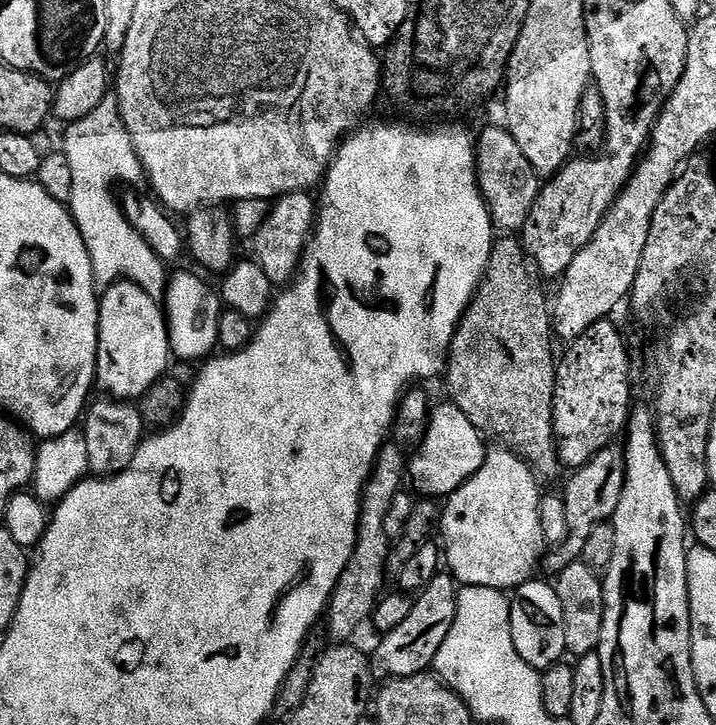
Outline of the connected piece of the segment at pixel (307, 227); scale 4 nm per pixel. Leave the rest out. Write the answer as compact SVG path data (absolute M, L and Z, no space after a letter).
M308 192L284 193L271 205L268 216L255 234L254 259L262 266L262 270L266 270L266 278L270 278L274 286L287 285L300 267L300 258L304 255L312 229L316 227L318 215L317 201L310 197Z

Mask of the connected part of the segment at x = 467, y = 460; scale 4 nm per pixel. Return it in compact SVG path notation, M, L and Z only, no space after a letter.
M445 402L437 403L432 410L432 416L428 420L428 429L424 440L411 453L410 456L410 484L420 491L424 498L447 498L456 492L478 470L482 470L486 455L485 437L462 414L462 410L456 404Z

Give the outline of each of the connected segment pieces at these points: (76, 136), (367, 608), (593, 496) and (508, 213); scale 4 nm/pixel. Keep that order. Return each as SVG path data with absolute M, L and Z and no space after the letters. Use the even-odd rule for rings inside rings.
M115 95L105 96L102 102L98 102L98 106L94 106L94 110L90 110L90 114L86 114L86 118L73 120L65 128L68 129L64 132L62 151L64 157L70 162L70 171L74 174L74 194L70 201L70 211L82 234L82 242L86 242L86 250L90 254L92 273L97 285L105 289L117 280L129 280L142 286L142 290L146 290L150 298L163 301L170 279L169 273L164 273L165 261L154 254L152 247L144 241L144 236L138 234L138 230L134 230L134 226L124 216L121 201L118 196L116 200L115 194L112 193L112 187L115 184L136 184L139 180L145 179L144 167L130 142L130 134L120 117L120 107Z
M386 442L380 448L375 466L368 483L365 485L363 498L360 501L359 526L356 531L354 554L351 555L346 569L339 576L335 590L326 609L326 624L328 634L333 643L347 643L358 628L371 619L376 608L386 577L388 556L392 542L385 534L385 520L390 512L391 503L398 492L403 489L408 472L408 458L401 446L395 442Z
M623 447L603 448L598 454L594 454L594 458L590 458L590 462L575 469L569 476L572 477L568 480L568 489L562 492L569 523L568 536L561 544L557 544L551 549L552 557L550 557L550 552L546 560L546 564L549 564L553 568L553 573L556 574L566 570L566 566L577 563L583 557L590 533L599 524L609 523L613 514L618 510L618 502L622 498L622 486L626 476Z
M507 127L488 128L475 141L476 146L476 181L480 184L480 193L488 203L488 213L492 216L492 223L501 233L516 234L528 223L534 202L538 198L542 187L541 177L537 176L534 166L526 162L526 154L518 147L518 142L508 133Z

